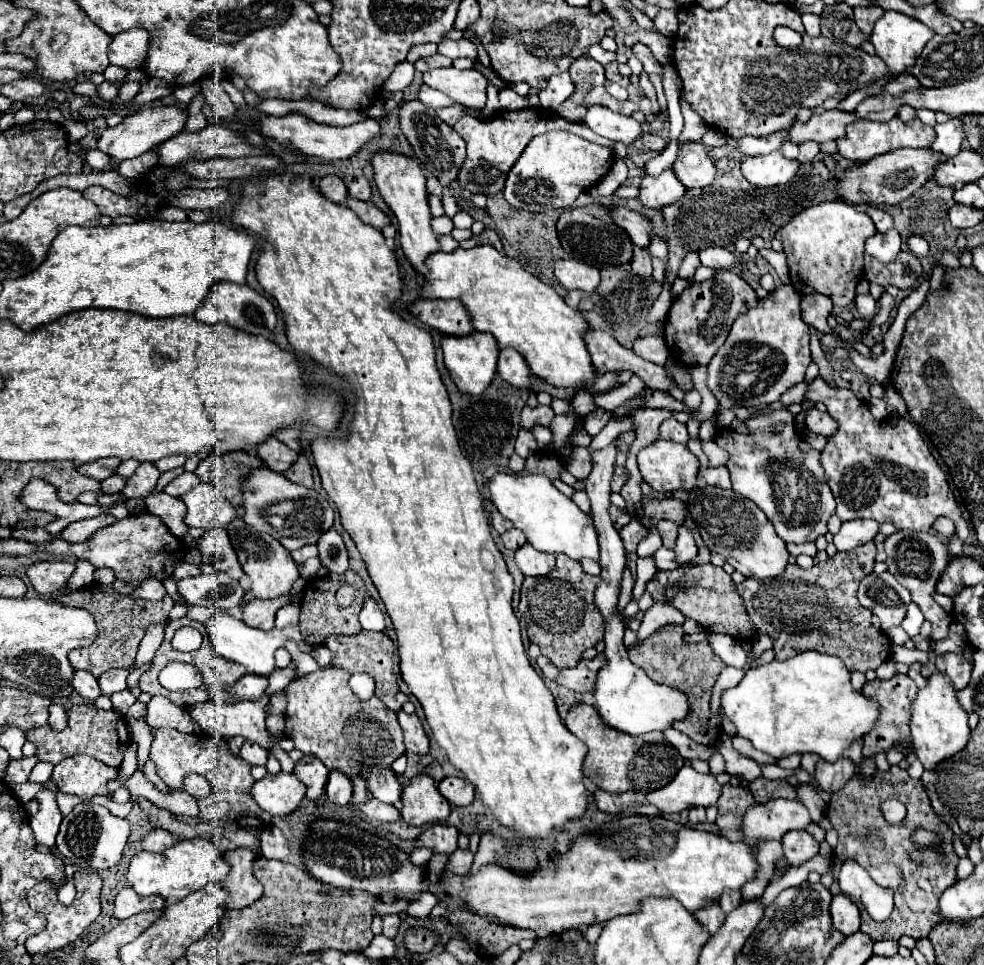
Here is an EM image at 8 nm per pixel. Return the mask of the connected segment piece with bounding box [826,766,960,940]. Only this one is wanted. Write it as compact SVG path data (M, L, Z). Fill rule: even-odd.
M892 766L888 772L876 772L870 782L864 778L864 776L854 776L842 790L834 792L832 794L832 800L826 808L826 818L830 820L830 824L836 828L838 832L838 846L834 850L834 868L840 868L842 862L846 860L856 860L870 876L876 884L884 886L884 888L892 888L894 892L894 912L890 914L890 918L886 918L884 922L874 922L872 918L862 918L862 926L860 930L864 934L868 934L872 940L898 940L900 936L908 934L912 936L914 940L920 940L920 938L926 938L930 934L930 930L934 928L934 922L938 922L938 898L942 896L942 892L946 888L950 888L954 882L956 882L956 864L958 864L958 856L952 848L952 830L948 826L942 824L942 852L944 856L936 862L936 864L928 864L926 868L924 866L914 866L914 862L908 862L908 856L912 854L914 856L914 832L916 828L928 828L932 832L938 834L938 824L936 824L936 814L930 806L930 800L928 800L928 794L922 786L920 780L914 780L910 778L910 774L906 770L900 770L898 766ZM888 798L896 798L900 800L906 808L908 808L908 814L906 818L900 822L900 824L890 824L884 820L884 814L882 814L882 802L888 800Z

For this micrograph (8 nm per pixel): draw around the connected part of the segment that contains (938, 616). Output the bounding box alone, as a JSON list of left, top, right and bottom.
[884,530,950,640]

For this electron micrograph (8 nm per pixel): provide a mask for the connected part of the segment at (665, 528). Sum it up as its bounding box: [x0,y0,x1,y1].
[658,520,678,548]

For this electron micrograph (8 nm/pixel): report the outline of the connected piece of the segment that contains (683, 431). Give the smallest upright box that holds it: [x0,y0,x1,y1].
[660,417,690,444]

